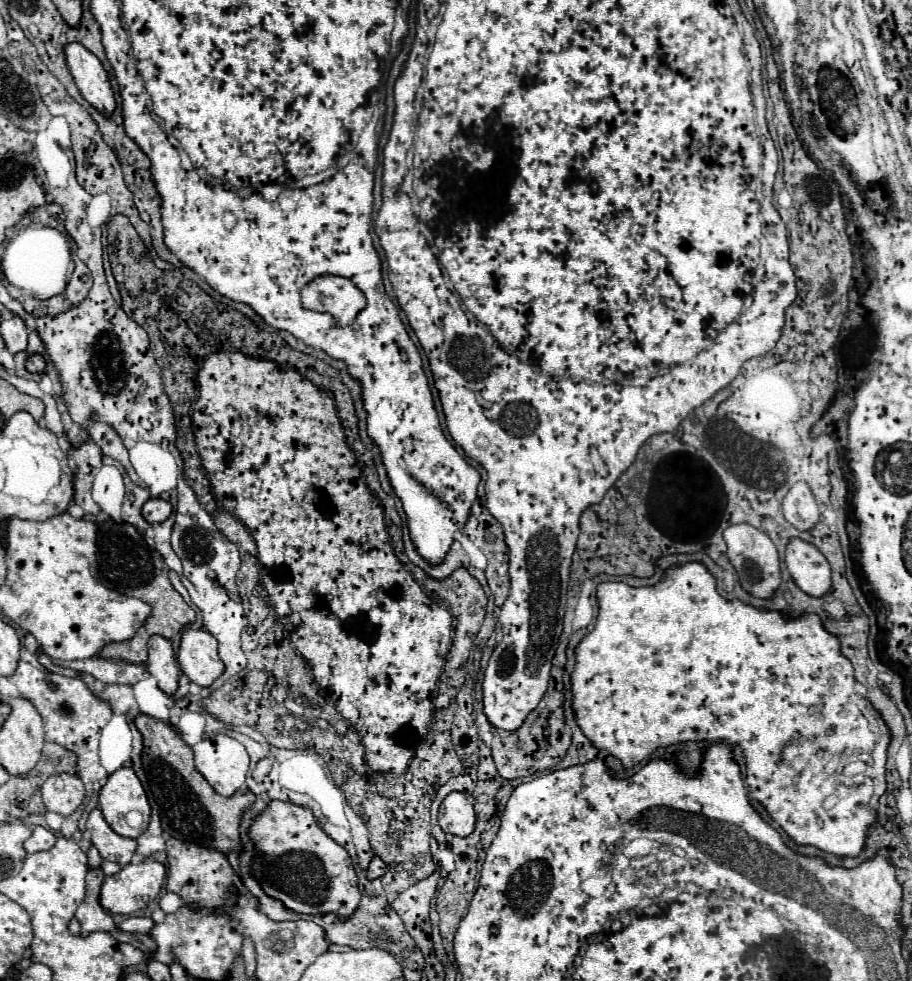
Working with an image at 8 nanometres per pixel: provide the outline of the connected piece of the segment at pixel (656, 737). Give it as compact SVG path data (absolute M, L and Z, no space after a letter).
M685 564L681 568L673 568L667 578L657 586L631 588L623 582L603 582L597 586L597 602L599 616L595 628L579 642L575 648L575 670L571 674L573 688L573 712L583 730L583 734L597 746L611 752L615 758L623 762L625 768L631 768L645 760L659 746L669 746L685 740L699 742L737 742L747 758L747 786L751 788L751 796L759 800L767 814L799 844L817 846L823 852L837 856L857 856L865 844L867 828L877 818L877 800L885 792L883 768L887 760L889 746L889 730L871 703L863 696L855 694L855 678L851 662L839 652L839 640L825 632L821 626L821 618L815 614L805 614L797 620L787 620L779 612L757 610L739 600L725 600L715 590L715 578L705 570L703 564Z

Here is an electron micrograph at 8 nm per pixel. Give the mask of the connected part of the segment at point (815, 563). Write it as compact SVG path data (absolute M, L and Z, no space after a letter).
M791 538L785 552L787 570L797 588L809 596L825 596L831 588L831 570L825 556L811 544Z

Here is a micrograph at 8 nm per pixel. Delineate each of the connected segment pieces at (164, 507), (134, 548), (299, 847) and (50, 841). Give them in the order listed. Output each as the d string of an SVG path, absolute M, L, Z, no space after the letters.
M149 498L143 506L143 518L153 524L153 522L163 522L171 514L171 504L163 498Z
M113 524L113 528L101 526L97 538L97 560L99 560L101 582L107 588L117 590L125 596L139 598L153 608L151 618L139 628L135 638L127 642L107 644L99 652L99 656L107 656L107 660L127 660L131 664L147 664L147 640L153 634L159 634L163 638L173 638L187 624L195 622L193 608L185 604L181 594L171 586L167 574L163 574L163 558L147 546L143 536L131 524Z
M271 800L253 820L249 838L257 852L251 860L249 874L259 880L267 896L283 902L287 910L311 916L333 914L337 920L347 920L359 908L361 892L351 856L317 826L309 808Z
M35 826L31 838L25 842L25 850L29 854L41 852L41 850L49 850L55 844L55 840L57 840L57 836L51 830L47 830L43 826Z

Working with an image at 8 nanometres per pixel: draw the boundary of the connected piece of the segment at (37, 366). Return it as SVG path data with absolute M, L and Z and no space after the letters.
M33 354L33 356L29 356L29 360L27 360L27 370L29 370L31 374L41 374L41 372L45 372L45 366L47 366L47 362L45 362L45 358L43 358L41 354Z

